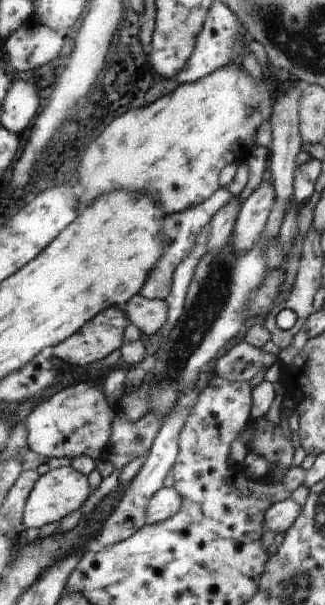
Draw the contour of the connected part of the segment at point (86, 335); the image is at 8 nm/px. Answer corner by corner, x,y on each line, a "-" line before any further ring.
121,305
105,309
95,319
92,319
74,336
52,348
52,355
67,364
85,366
108,357
122,344
123,331
128,325
127,313

